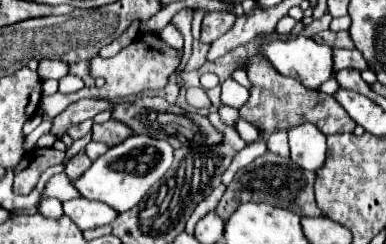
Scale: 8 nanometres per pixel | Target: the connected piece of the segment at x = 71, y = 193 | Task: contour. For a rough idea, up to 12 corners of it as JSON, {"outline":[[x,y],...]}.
{"outline":[[54,175],[44,197],[60,201],[82,197],[78,189],[64,177]]}

